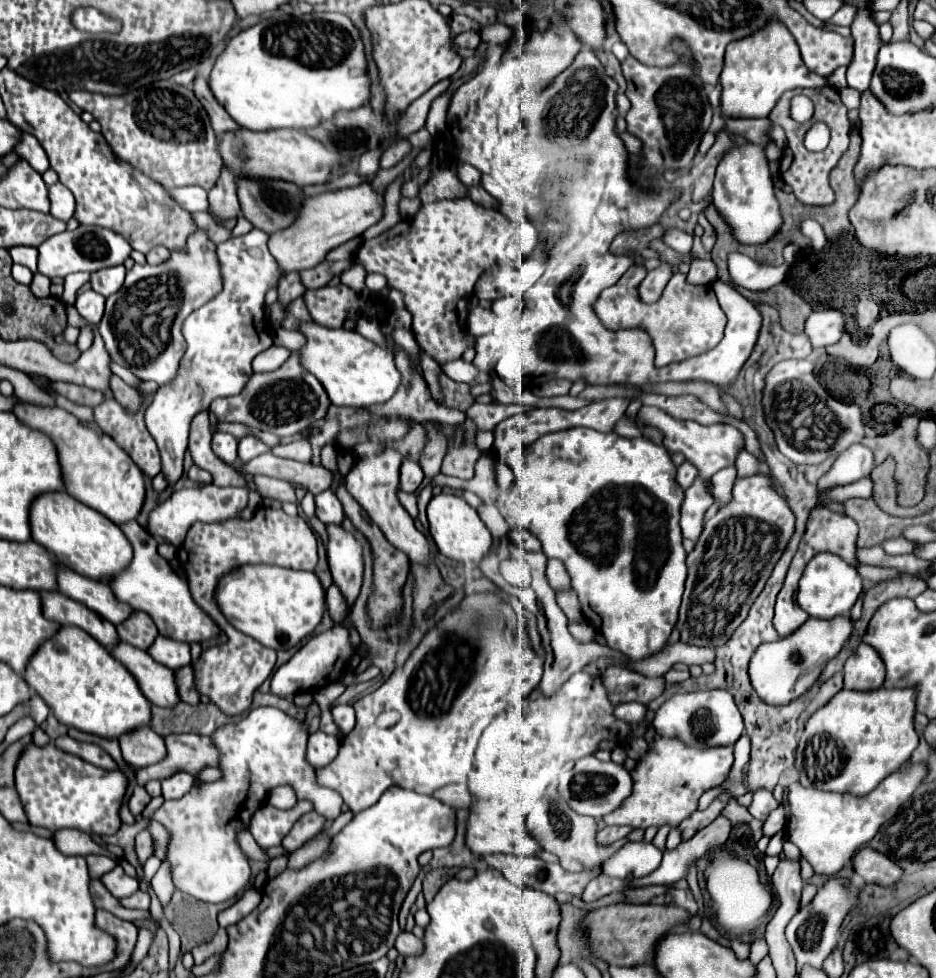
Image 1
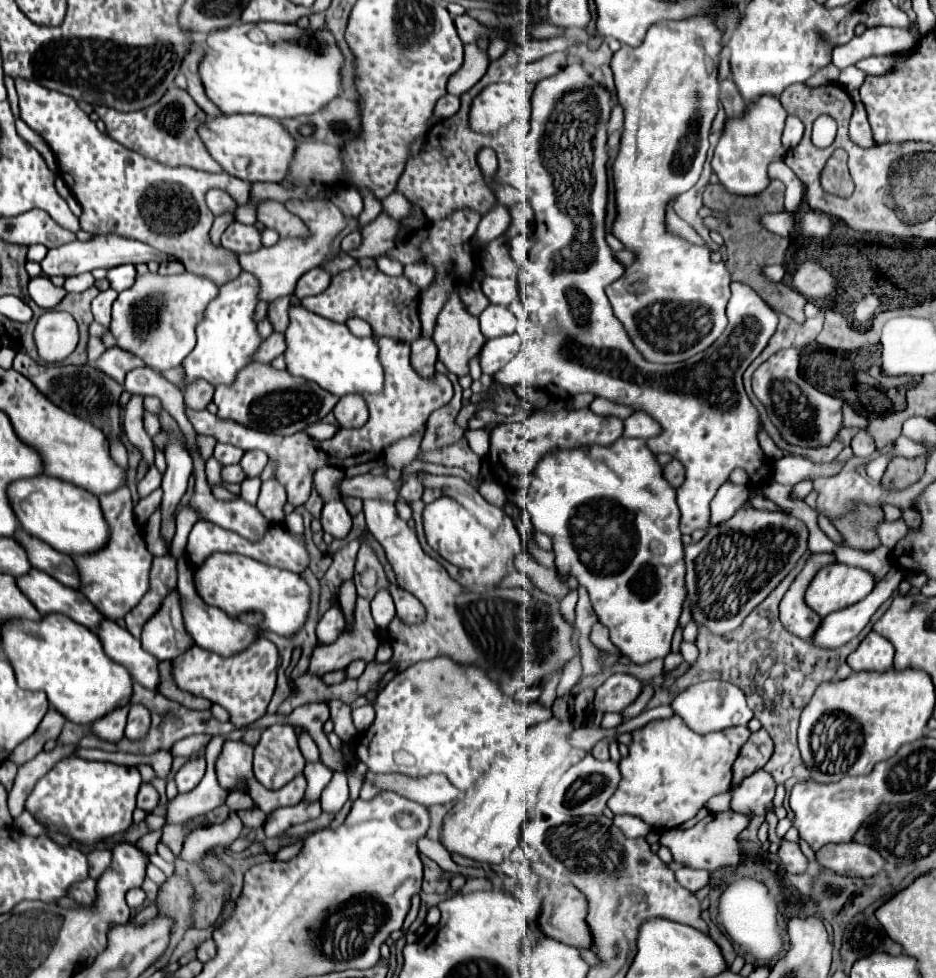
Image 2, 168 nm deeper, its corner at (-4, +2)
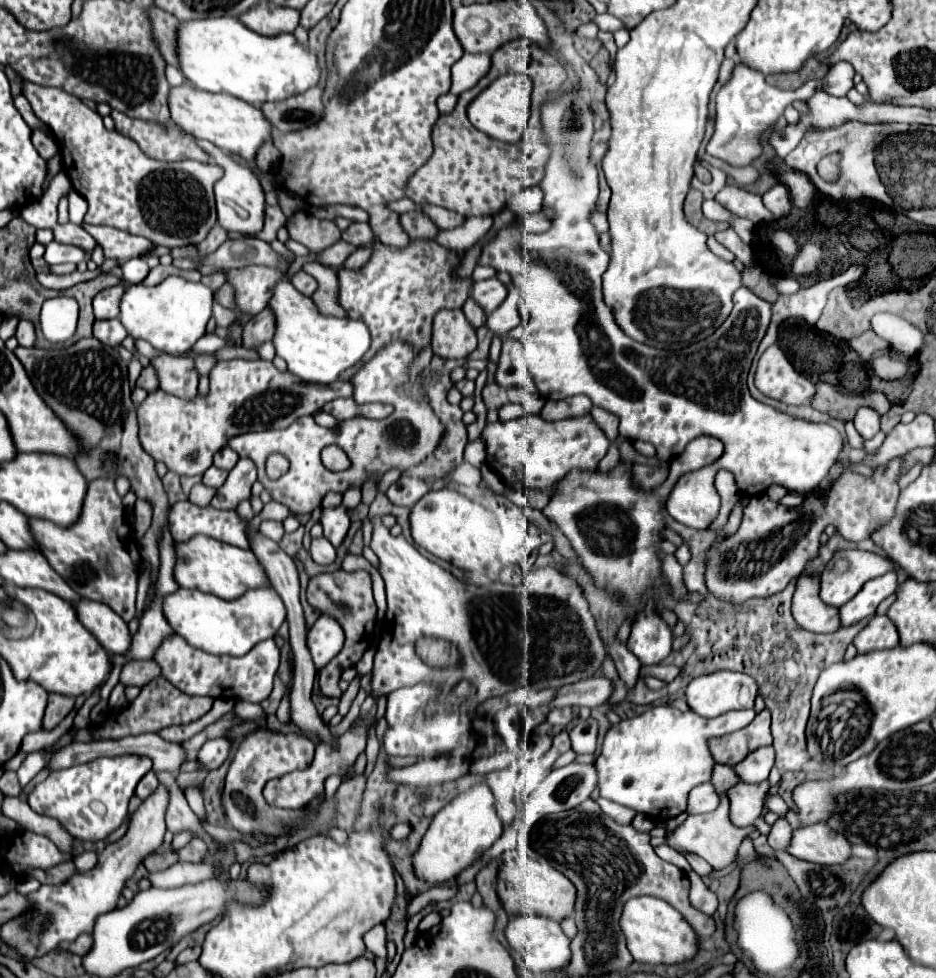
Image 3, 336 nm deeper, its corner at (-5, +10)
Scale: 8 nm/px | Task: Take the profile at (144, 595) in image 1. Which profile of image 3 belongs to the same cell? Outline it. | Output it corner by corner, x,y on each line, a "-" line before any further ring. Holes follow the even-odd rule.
100,478
88,484
84,506
74,526
62,528
40,518
28,518
28,526
38,550
76,594
108,604
122,620
130,622
136,616
136,568
140,564
140,552
122,516
122,498
114,482

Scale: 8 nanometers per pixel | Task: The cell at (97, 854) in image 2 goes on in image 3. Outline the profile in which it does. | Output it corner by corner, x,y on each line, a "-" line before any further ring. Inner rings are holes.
82,852
82,854
74,856
74,864
76,864
78,872
88,872
88,870
92,870
92,868
96,866
96,862
98,862
96,852

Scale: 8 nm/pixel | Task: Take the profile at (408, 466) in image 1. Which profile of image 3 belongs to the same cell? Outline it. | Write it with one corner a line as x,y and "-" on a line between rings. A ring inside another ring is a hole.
402,474
400,480
394,482
394,484
388,488
386,496
388,496
388,500
390,500
392,504
396,504
396,506
412,508
428,490
430,490
430,488
426,486
426,482

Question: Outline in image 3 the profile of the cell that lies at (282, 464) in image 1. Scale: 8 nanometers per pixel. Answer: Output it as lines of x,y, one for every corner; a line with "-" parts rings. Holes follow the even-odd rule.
210,466
202,476
202,484
210,488
220,488
226,482
226,476
228,476
226,470
218,470
216,466

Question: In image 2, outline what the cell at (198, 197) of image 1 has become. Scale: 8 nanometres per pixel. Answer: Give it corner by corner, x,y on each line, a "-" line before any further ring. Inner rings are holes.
209,190
205,194
205,202
207,208
217,216
221,214
221,210
233,210
235,212
235,202
233,198
229,198
229,194
225,194
223,190

